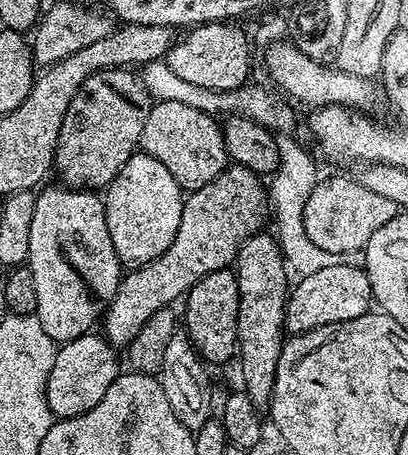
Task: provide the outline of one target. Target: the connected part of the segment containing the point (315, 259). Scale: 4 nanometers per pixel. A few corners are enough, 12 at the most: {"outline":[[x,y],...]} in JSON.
{"outline":[[278,138],[269,209],[288,270],[304,277],[337,267],[305,235],[305,203],[317,183],[310,155]]}

